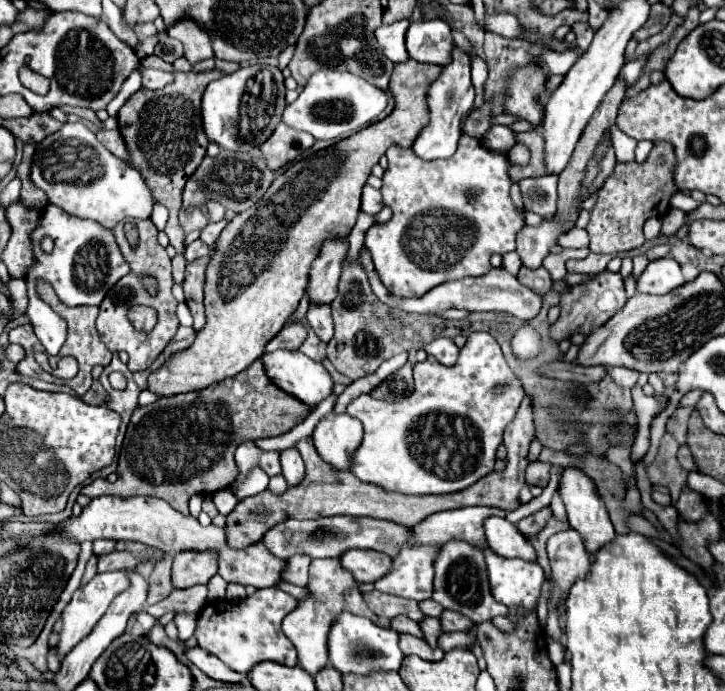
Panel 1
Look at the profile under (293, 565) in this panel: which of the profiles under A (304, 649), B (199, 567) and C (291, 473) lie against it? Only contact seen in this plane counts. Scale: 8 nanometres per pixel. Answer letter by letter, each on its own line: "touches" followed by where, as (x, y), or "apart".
A: touches (307, 572)
B: apart
C: apart

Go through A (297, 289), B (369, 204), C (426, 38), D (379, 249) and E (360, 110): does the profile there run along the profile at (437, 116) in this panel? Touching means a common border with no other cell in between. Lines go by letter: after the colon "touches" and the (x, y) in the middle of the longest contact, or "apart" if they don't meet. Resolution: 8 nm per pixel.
A: touches (427, 108)
B: apart
C: touches (449, 56)
D: touches (436, 158)
E: apart

